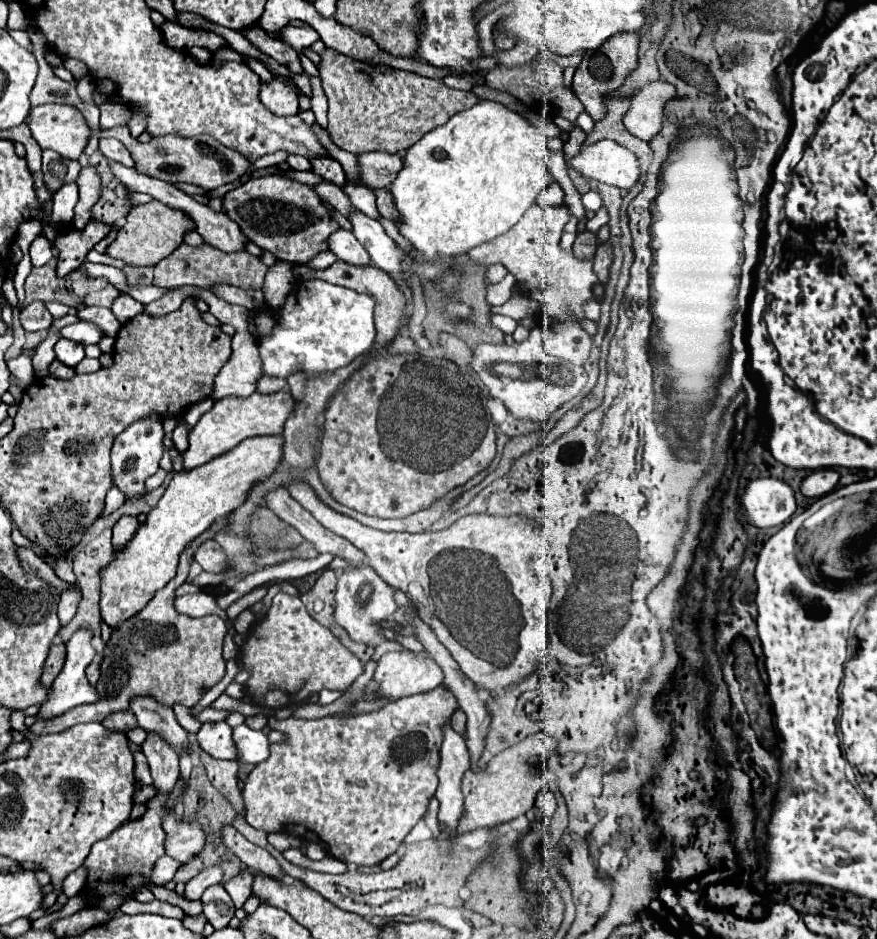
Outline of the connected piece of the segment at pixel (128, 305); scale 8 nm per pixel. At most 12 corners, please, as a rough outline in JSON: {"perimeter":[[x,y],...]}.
{"perimeter":[[119,295],[111,307],[119,323],[143,311],[129,295]]}

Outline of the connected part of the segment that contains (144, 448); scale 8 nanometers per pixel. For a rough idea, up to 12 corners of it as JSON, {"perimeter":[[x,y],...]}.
{"perimeter":[[161,419],[113,441],[113,487],[137,501],[163,455]]}

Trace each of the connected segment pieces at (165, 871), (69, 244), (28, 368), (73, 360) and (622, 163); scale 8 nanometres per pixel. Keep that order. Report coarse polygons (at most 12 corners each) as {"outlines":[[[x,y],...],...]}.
{"outlines":[[[161,857],[155,863],[151,883],[163,887],[179,869],[171,857]],[[91,219],[81,231],[43,235],[59,249],[59,275],[77,269],[87,253],[111,231]],[[27,355],[7,361],[11,375],[25,385],[33,379],[31,357]],[[59,339],[55,355],[75,367],[85,357],[85,347],[71,339]],[[609,139],[569,161],[587,179],[631,189],[635,153]]]}

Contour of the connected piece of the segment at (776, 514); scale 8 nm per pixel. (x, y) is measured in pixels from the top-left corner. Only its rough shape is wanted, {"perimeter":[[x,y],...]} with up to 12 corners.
{"perimeter":[[775,477],[755,479],[741,503],[757,527],[795,513],[795,491]]}

